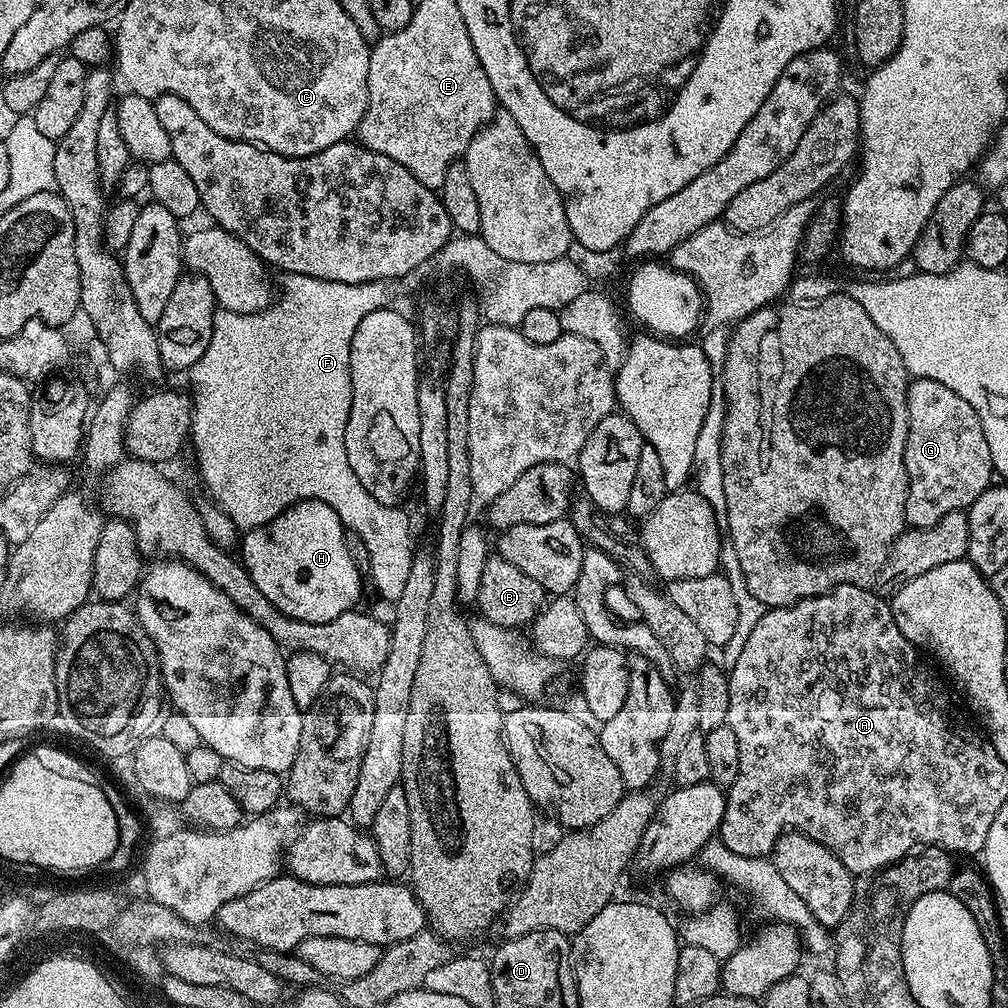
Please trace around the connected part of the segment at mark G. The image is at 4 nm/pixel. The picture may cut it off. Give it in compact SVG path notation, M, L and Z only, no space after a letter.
M930 378L913 379L906 394L906 474L908 493L904 523L908 528L933 528L946 514L968 509L987 488L993 487L990 446L974 406L954 390Z

